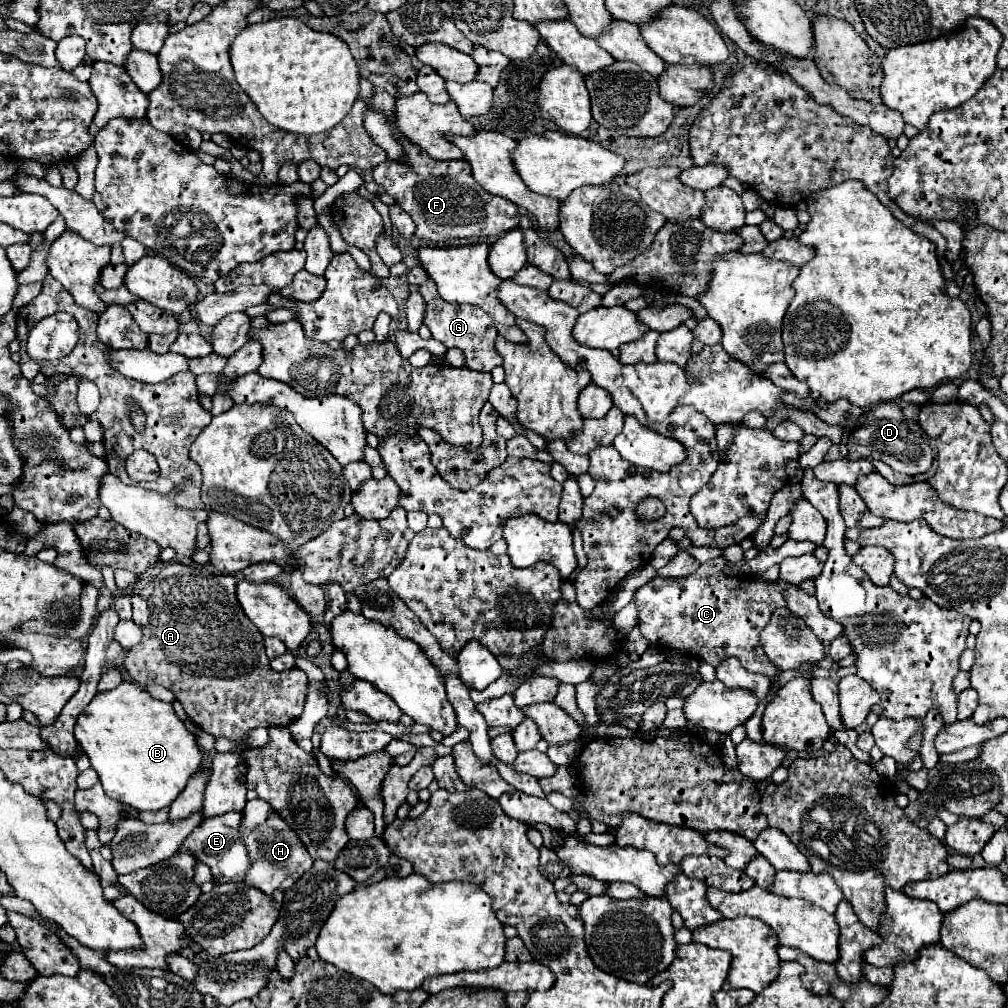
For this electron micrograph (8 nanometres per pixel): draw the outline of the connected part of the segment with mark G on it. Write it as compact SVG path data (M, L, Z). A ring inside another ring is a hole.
M426 280L420 286L420 294L426 302L426 326L432 332L432 338L442 342L446 348L460 348L466 356L466 366L480 372L492 372L496 366L502 366L502 356L494 350L494 340L498 332L494 330L494 322L490 322L490 316L484 310L478 310L476 306L458 306L444 302L438 292L436 284L432 280Z

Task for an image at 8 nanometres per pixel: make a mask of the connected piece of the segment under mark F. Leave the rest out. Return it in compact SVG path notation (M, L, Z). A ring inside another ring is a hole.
M402 138L402 146L406 146L406 158L410 158L410 166L402 166L400 162L386 162L384 166L376 166L372 174L374 182L380 184L390 196L394 196L396 204L414 218L418 238L444 244L456 238L498 238L504 232L516 228L518 206L506 198L482 190L482 186L474 182L466 162L434 162L426 158L418 146L410 146L406 138Z

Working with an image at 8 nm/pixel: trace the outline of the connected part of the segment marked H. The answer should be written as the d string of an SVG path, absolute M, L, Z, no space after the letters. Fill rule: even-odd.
M260 798L246 802L242 810L240 838L244 840L250 856L250 870L244 876L244 884L254 886L264 894L272 894L276 890L290 890L294 882L314 864L306 846L302 846L298 834L294 834L294 830L290 830L290 826L280 818L280 814Z

